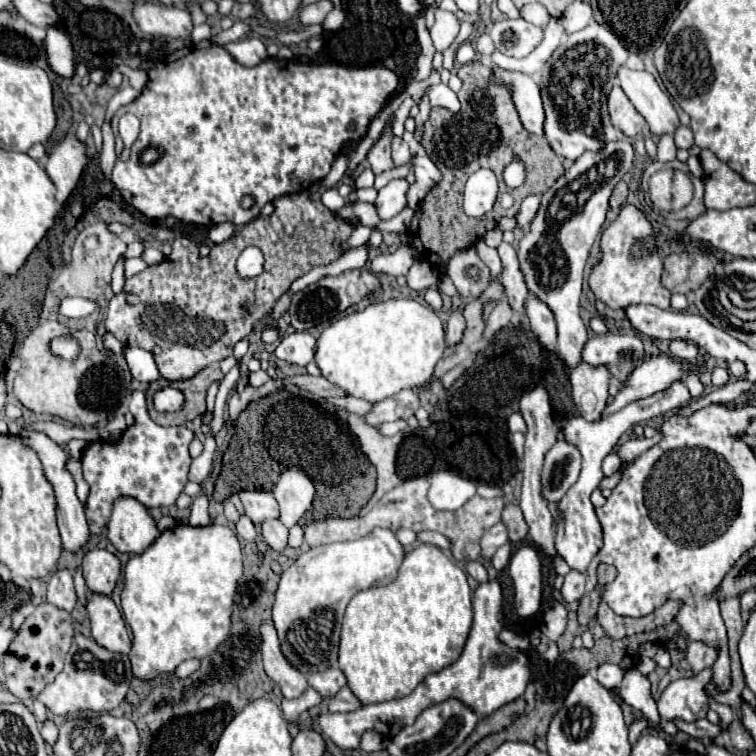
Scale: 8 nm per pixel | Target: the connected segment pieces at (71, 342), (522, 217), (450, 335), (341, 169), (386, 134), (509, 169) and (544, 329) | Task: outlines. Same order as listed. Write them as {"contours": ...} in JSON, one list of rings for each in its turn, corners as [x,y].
{"contours":[[[[61,337],[61,339],[53,341],[53,353],[57,353],[59,357],[65,357],[65,359],[73,359],[79,353],[79,343],[71,337]]],[[[529,195],[523,199],[523,203],[519,205],[519,211],[515,215],[517,229],[527,229],[529,221],[533,219],[533,213],[537,213],[537,205],[539,205],[539,197],[535,197],[535,195]]],[[[455,309],[455,311],[451,311],[449,321],[447,321],[447,345],[461,341],[463,331],[465,331],[465,319],[463,319],[461,311]]],[[[339,155],[339,157],[335,159],[335,163],[333,163],[333,167],[331,167],[331,171],[329,171],[329,175],[321,181],[321,185],[323,185],[325,189],[335,187],[335,185],[343,179],[345,171],[347,171],[347,157],[345,157],[345,155]]],[[[391,115],[387,119],[387,125],[381,133],[381,137],[373,143],[369,155],[367,155],[367,161],[371,163],[371,169],[375,175],[387,171],[387,169],[393,169],[393,161],[391,161],[391,139],[393,139],[393,133],[391,133],[391,123],[395,121],[395,115]]],[[[515,159],[513,163],[509,163],[505,167],[505,173],[503,173],[503,181],[507,187],[519,187],[525,179],[525,171],[523,171],[523,165],[519,163],[519,159]]],[[[529,293],[527,297],[527,317],[529,317],[529,325],[535,333],[535,337],[539,339],[539,343],[557,353],[557,327],[555,327],[555,319],[553,313],[547,305],[541,305],[541,301],[537,301],[537,297],[533,297]]]]}

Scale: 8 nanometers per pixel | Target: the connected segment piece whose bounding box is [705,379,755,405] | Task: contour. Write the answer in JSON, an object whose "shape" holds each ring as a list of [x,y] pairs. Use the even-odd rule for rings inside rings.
{"shape":[[[739,379],[739,381],[731,381],[719,389],[715,389],[713,393],[705,395],[709,403],[723,403],[723,405],[729,405],[733,403],[743,391],[752,389],[755,384],[750,383],[747,379]]]}

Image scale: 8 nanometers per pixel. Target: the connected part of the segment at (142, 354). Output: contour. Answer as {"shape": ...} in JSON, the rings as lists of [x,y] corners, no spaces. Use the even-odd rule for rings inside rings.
{"shape":[[[127,347],[125,349],[125,359],[129,365],[131,375],[141,381],[141,383],[151,383],[155,379],[159,379],[159,369],[155,365],[153,353],[139,349],[139,347]]]}

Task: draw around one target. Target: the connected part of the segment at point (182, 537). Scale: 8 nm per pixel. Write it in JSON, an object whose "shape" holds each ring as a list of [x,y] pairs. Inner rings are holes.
{"shape":[[[175,525],[163,531],[151,547],[133,555],[129,561],[129,573],[125,565],[125,587],[121,591],[121,611],[133,631],[133,647],[129,653],[133,675],[139,679],[151,679],[159,673],[173,671],[185,659],[201,659],[215,651],[229,635],[229,617],[233,609],[233,595],[237,581],[241,579],[241,547],[237,535],[223,525],[191,527]]]}

